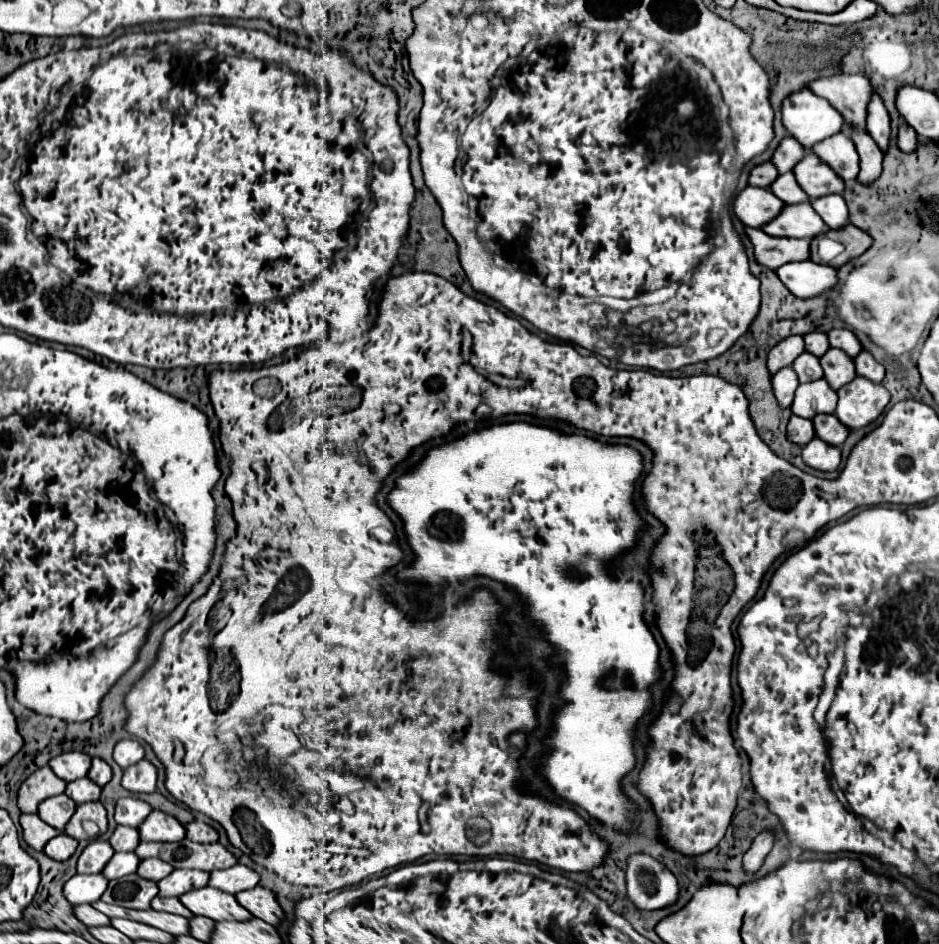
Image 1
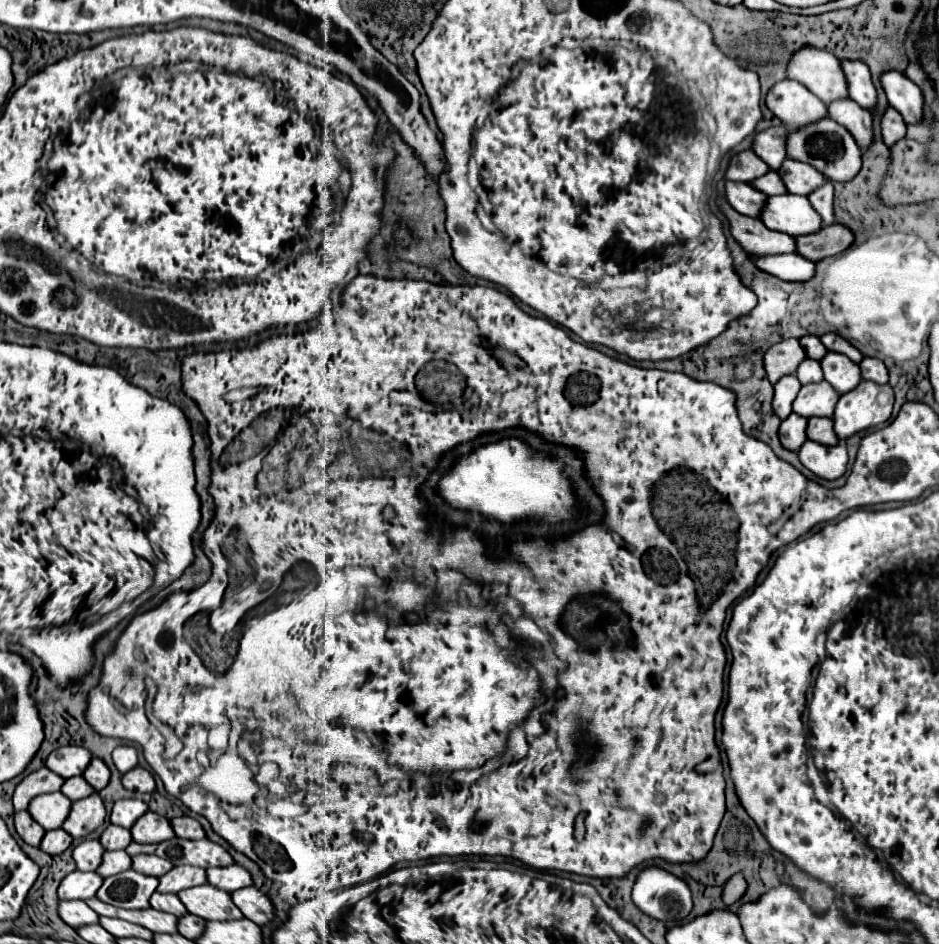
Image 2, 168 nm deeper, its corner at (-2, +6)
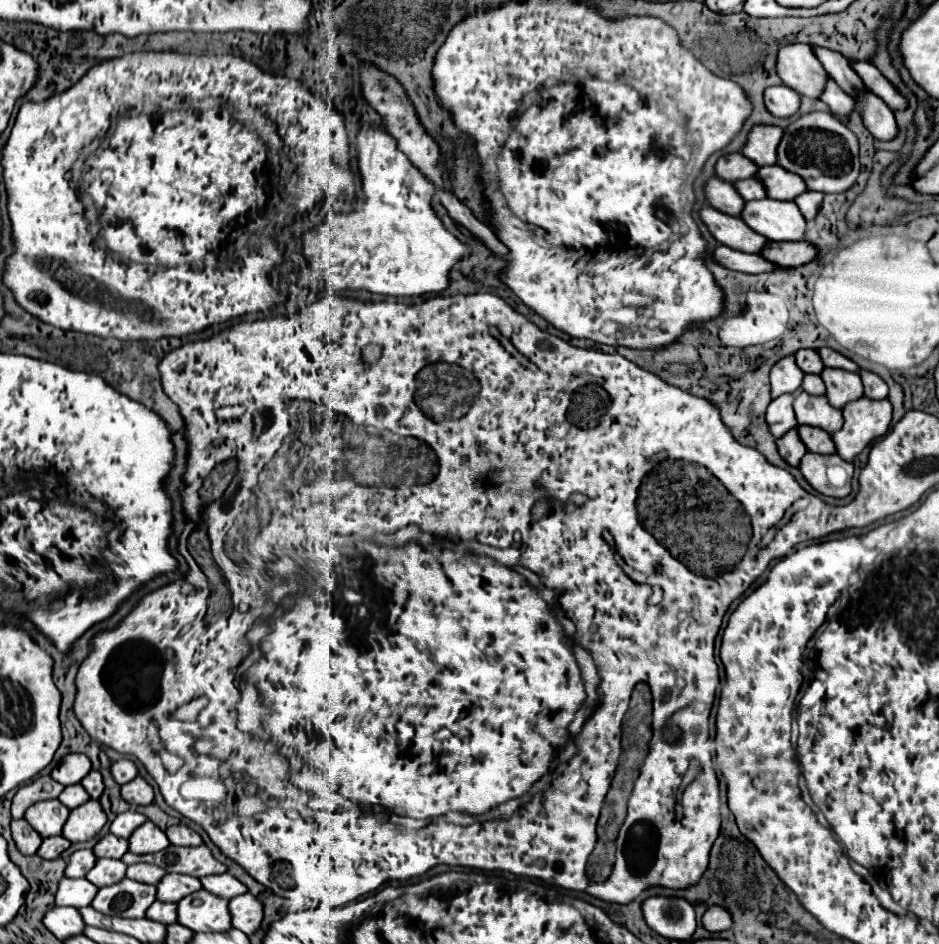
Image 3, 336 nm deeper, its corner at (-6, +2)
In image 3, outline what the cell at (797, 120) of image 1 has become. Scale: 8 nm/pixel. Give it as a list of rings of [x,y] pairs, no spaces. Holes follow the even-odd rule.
[[[772,86],[764,90],[764,104],[772,116],[788,118],[800,108],[800,94],[792,92],[788,86]]]

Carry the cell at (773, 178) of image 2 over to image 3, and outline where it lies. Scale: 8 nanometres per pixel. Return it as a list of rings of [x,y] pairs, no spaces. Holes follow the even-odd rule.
[[[748,178],[748,180],[738,180],[732,184],[736,188],[736,192],[748,202],[748,200],[762,200],[766,198],[766,190],[762,186],[762,182],[758,182],[756,178]]]

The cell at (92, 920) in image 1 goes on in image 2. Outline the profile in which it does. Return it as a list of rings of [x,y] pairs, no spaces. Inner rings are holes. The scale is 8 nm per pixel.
[[[64,900],[64,902],[60,902],[58,914],[72,928],[80,928],[84,924],[96,924],[100,920],[100,916],[92,908],[88,908],[86,902],[80,902],[80,900]]]

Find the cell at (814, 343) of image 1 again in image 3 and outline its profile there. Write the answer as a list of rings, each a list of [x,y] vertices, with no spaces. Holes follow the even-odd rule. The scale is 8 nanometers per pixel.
[[[798,350],[796,364],[804,374],[820,374],[824,370],[824,364],[820,362],[820,356],[816,350]]]

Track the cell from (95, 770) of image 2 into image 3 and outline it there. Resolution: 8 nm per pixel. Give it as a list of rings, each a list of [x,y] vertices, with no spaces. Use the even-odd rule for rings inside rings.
[[[92,770],[92,772],[82,780],[82,786],[84,786],[84,788],[86,788],[86,792],[90,794],[90,798],[98,800],[98,798],[100,798],[100,794],[102,794],[102,790],[104,790],[102,774],[100,774],[100,772],[96,772],[96,770]]]

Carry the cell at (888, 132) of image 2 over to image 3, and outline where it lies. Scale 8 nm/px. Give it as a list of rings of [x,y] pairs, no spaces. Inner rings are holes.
[[[860,92],[856,98],[856,110],[862,116],[864,128],[876,138],[876,140],[892,140],[898,134],[898,126],[894,120],[894,112],[874,96],[872,92]]]

